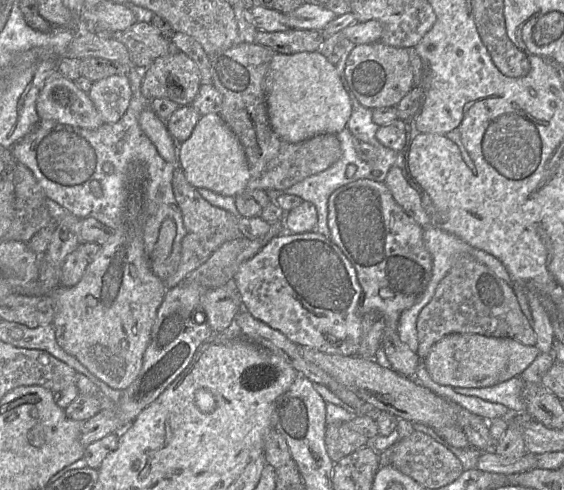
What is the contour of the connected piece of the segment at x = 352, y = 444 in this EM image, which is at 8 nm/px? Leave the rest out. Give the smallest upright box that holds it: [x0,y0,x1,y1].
[325,422,373,462]

